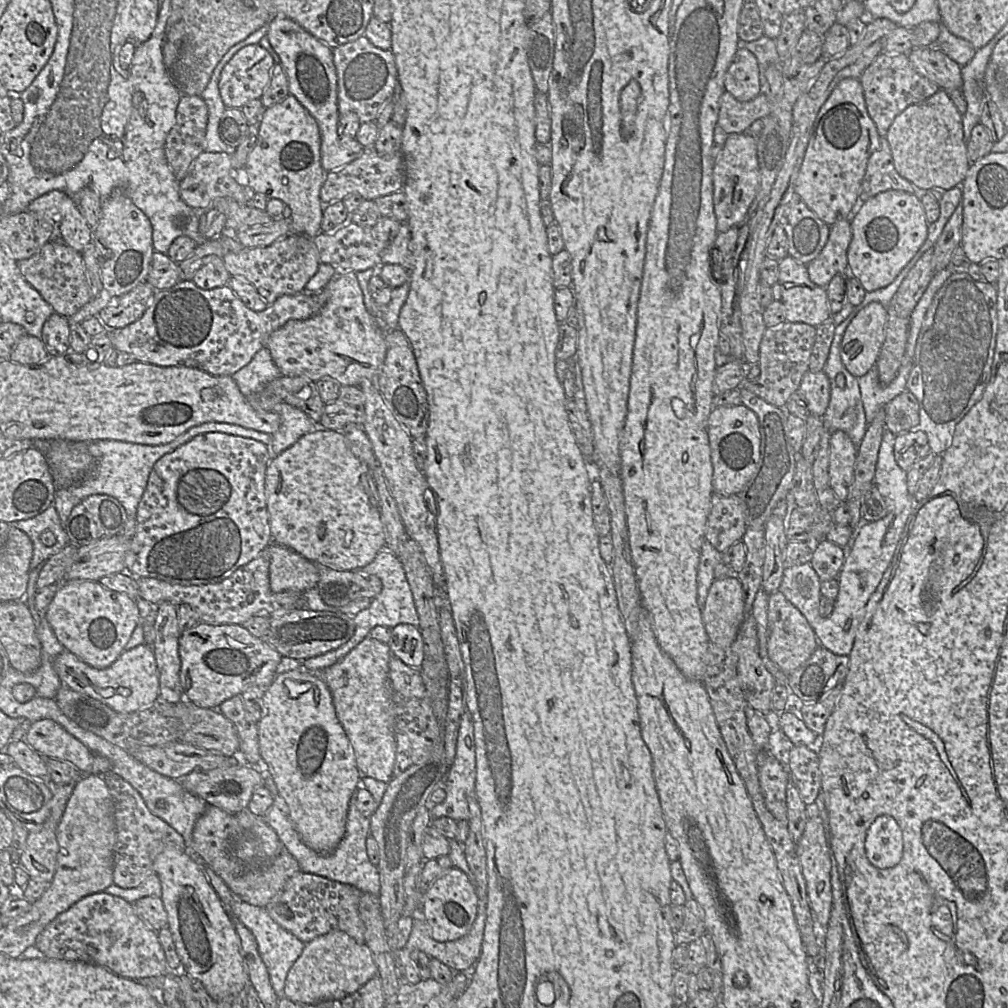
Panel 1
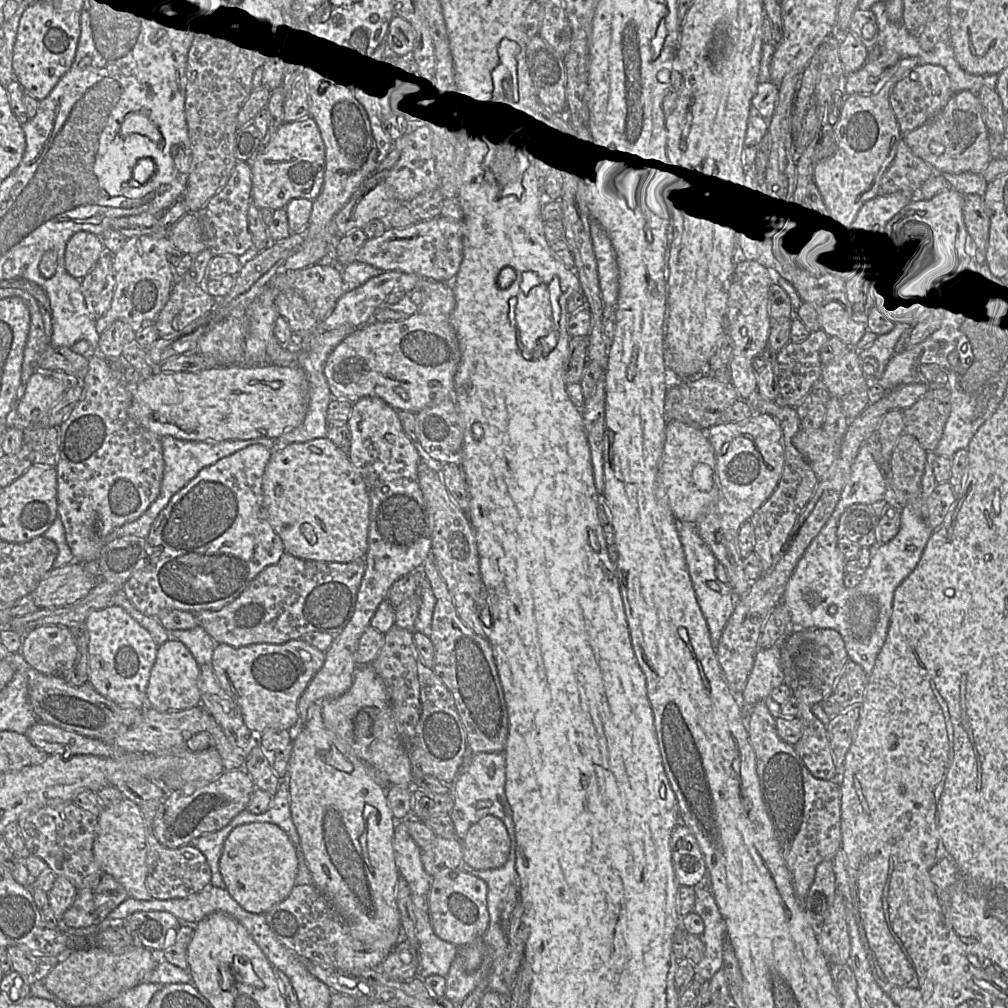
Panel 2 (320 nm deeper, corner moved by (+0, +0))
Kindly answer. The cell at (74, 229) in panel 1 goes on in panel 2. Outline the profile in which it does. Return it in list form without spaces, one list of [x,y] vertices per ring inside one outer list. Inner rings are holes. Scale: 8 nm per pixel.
[[[104,251],[91,271],[80,280],[86,306],[95,319],[104,316],[112,302],[116,287],[114,254]]]

